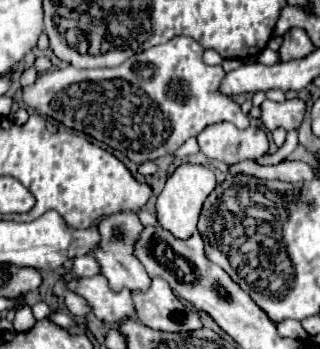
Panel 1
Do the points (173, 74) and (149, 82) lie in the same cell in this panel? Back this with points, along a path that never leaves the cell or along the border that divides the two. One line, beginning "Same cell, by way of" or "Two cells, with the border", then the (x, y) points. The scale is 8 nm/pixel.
Same cell, by way of (160, 81)

